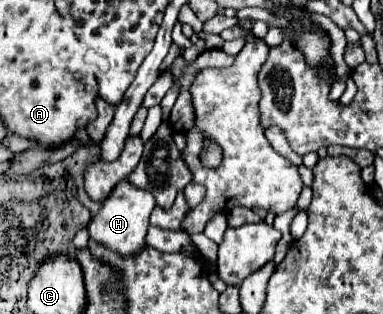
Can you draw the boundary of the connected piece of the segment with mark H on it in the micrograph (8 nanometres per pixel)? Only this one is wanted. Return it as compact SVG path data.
M121 181L113 189L111 197L107 197L103 201L101 211L91 219L89 239L103 245L105 249L111 249L113 253L119 253L121 257L133 257L133 255L141 253L143 247L147 247L145 235L147 235L149 215L151 215L153 207L155 207L155 199L151 197L151 193L133 187L129 181Z

